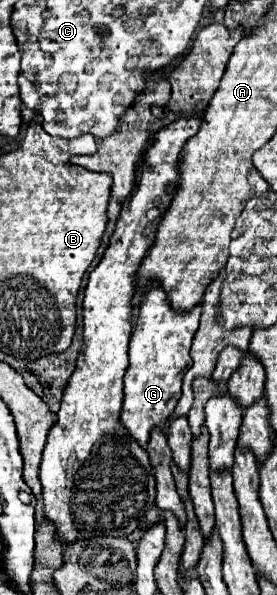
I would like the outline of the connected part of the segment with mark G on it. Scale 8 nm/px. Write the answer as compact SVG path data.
M156 284L146 290L146 296L140 302L136 328L130 336L130 364L124 374L124 404L120 422L144 450L152 428L164 424L172 416L182 396L182 378L192 366L190 344L196 334L198 320L200 306L190 312L174 312L164 290Z

